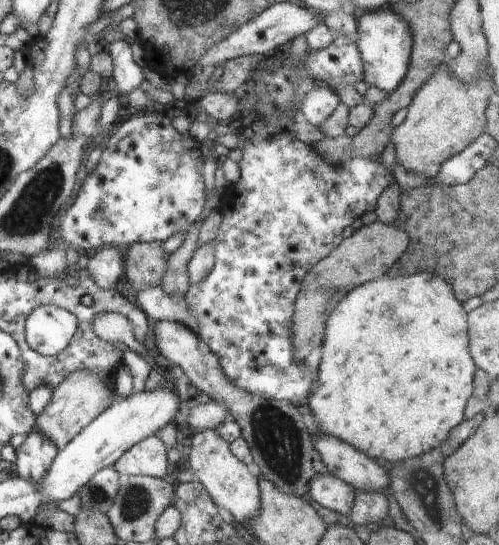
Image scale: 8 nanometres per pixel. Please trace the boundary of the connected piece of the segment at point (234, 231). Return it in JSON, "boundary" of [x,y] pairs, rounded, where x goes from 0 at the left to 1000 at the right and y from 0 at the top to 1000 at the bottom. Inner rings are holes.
{"boundary":[[[519,237],[505,253],[497,253],[487,268],[479,272],[485,279],[485,290],[477,297],[483,312],[479,330],[441,360],[441,378],[435,385],[447,393],[447,404],[439,417],[439,426],[431,444],[431,481],[423,499],[411,506],[411,514],[395,517],[395,521],[381,521],[375,536],[369,538],[371,554],[379,558],[383,576],[395,587],[397,618],[415,629],[423,646],[435,653],[447,686],[455,690],[455,697],[463,705],[471,705],[479,716],[491,716],[499,723],[515,723],[533,732],[555,732],[559,736],[579,738],[583,743],[599,745],[615,736],[619,723],[623,723],[623,710],[629,708],[631,695],[617,692],[615,672],[611,668],[595,668],[591,653],[587,653],[587,569],[591,569],[591,550],[603,532],[607,512],[615,506],[627,488],[657,466],[669,462],[671,455],[679,451],[685,442],[683,429],[687,420],[703,415],[707,406],[723,398],[733,389],[752,385],[756,367],[764,360],[764,352],[790,334],[794,328],[788,319],[764,301],[764,290],[703,290],[691,294],[683,305],[663,305],[655,301],[643,284],[633,279],[629,270],[615,268],[603,257],[585,250],[577,239],[553,242],[537,237]]]}

